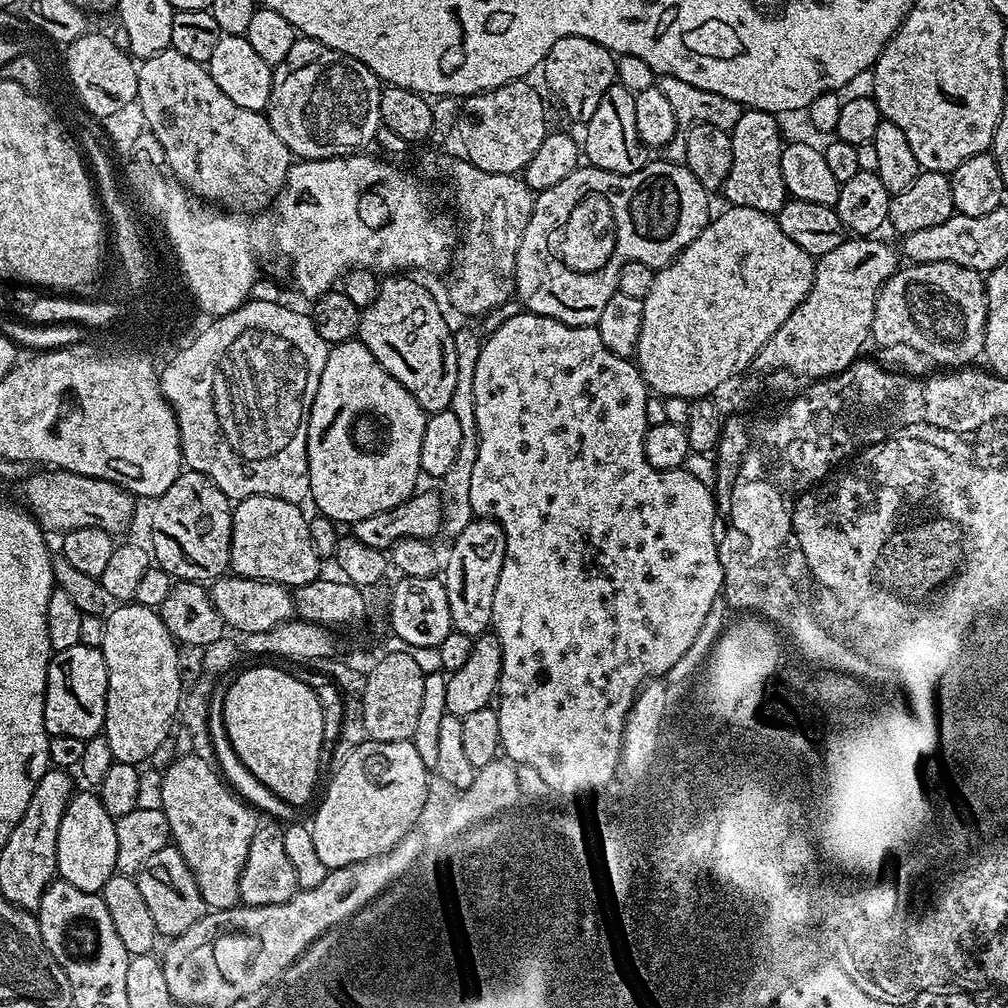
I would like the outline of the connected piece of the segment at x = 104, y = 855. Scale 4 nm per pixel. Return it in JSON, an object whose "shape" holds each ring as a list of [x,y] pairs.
{"shape":[[[92,790],[77,791],[62,814],[62,826],[58,826],[58,854],[56,870],[59,879],[78,886],[78,890],[103,893],[106,882],[117,875],[118,834],[116,821],[106,814],[99,795]]]}

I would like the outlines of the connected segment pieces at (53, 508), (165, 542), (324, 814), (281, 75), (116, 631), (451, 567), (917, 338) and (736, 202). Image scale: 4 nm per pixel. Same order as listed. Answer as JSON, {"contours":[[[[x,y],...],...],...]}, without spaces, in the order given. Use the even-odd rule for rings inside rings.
{"contours":[[[[37,470],[32,476],[26,477],[18,489],[24,495],[23,507],[31,512],[32,517],[48,534],[63,534],[82,526],[98,526],[116,534],[119,533],[119,528],[124,528],[131,522],[132,515],[136,512],[137,501],[125,488],[119,488],[114,482],[106,482],[102,478],[73,472]]],[[[181,471],[180,477],[166,490],[166,494],[155,497],[152,508],[152,544],[150,552],[159,568],[176,580],[215,582],[230,568],[230,538],[232,537],[233,501],[213,480],[201,472]]],[[[366,739],[335,771],[336,777],[333,778],[316,817],[310,820],[314,846],[329,870],[345,868],[391,850],[403,835],[410,831],[421,813],[423,803],[426,802],[430,775],[430,770],[422,762],[418,750],[414,750],[411,740],[378,742]]],[[[298,38],[294,42],[294,46],[290,46],[290,54],[286,54],[286,58],[282,58],[280,64],[275,65],[272,74],[272,89],[270,90],[270,100],[266,109],[266,115],[270,126],[274,130],[274,134],[278,134],[278,138],[282,138],[282,142],[288,147],[288,151],[293,157],[301,160],[321,160],[322,158],[334,158],[335,156],[351,156],[359,153],[372,139],[376,136],[376,131],[381,131],[380,123],[380,93],[382,91],[381,81],[376,79],[374,73],[369,70],[362,62],[358,62],[354,58],[350,58],[346,54],[342,54],[338,50],[334,50],[330,46],[326,46],[317,40],[307,38]]],[[[124,602],[107,613],[102,651],[108,671],[108,697],[102,735],[110,742],[115,763],[140,766],[143,760],[151,761],[154,750],[173,731],[172,719],[177,719],[182,708],[177,647],[155,608]]],[[[473,518],[451,544],[448,561],[442,564],[442,579],[450,602],[453,629],[473,638],[485,635],[492,622],[494,586],[498,586],[498,574],[502,574],[506,534],[496,520]]],[[[954,262],[909,263],[907,267],[896,271],[876,295],[871,339],[884,348],[896,348],[899,344],[913,348],[951,370],[979,361],[988,313],[985,277]]],[[[757,108],[741,111],[730,128],[732,137],[732,161],[730,174],[722,189],[722,196],[734,208],[749,208],[775,214],[790,199],[782,182],[782,139],[780,124],[775,115]]]]}

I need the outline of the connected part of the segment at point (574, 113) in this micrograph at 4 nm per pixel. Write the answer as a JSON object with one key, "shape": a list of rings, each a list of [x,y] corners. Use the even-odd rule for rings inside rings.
{"shape":[[[563,36],[550,46],[548,56],[544,59],[542,73],[552,96],[564,107],[564,112],[572,120],[587,122],[598,110],[602,94],[611,84],[617,83],[616,56],[609,48],[581,36]]]}

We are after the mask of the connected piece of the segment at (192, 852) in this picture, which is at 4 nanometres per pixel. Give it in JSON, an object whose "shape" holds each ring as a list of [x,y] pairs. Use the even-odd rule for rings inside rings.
{"shape":[[[200,754],[177,755],[160,780],[159,807],[164,809],[172,831],[171,843],[186,858],[186,866],[198,882],[205,905],[209,909],[235,908],[240,904],[240,879],[246,854],[250,854],[250,838],[254,838],[258,819],[220,781],[220,776]]]}

